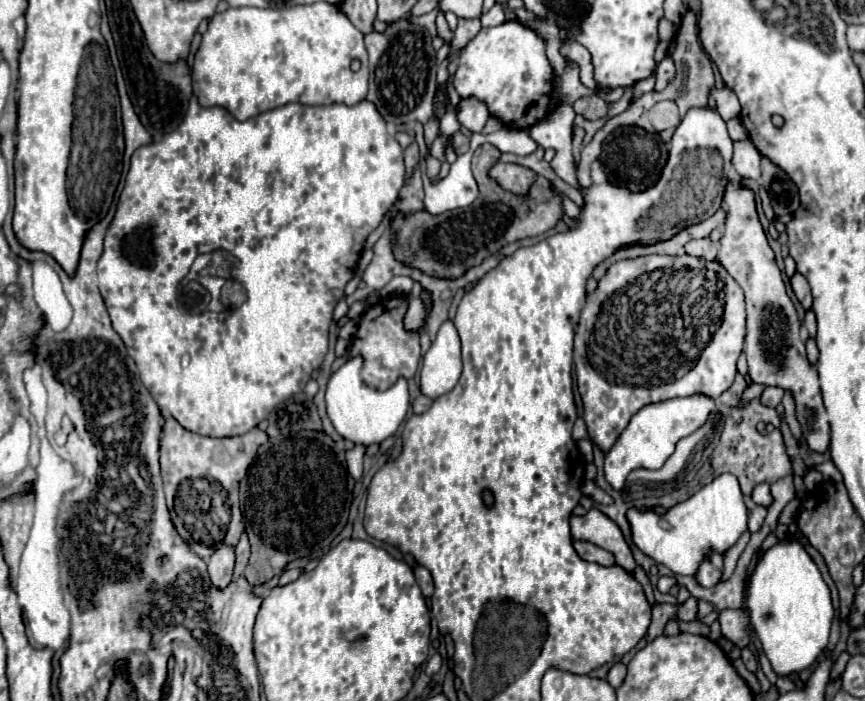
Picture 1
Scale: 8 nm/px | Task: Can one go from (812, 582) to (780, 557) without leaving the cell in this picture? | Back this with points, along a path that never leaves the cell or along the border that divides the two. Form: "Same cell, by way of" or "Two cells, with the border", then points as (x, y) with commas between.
Same cell, by way of (795, 573)

